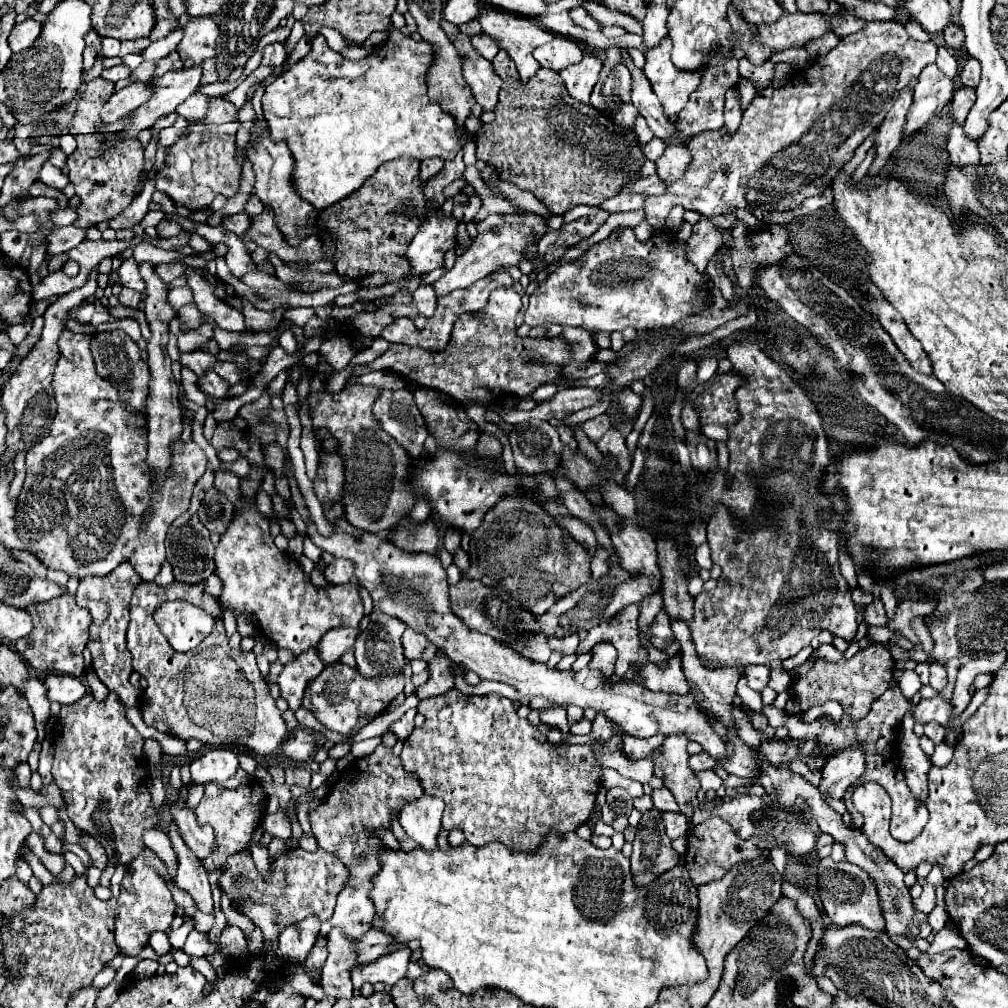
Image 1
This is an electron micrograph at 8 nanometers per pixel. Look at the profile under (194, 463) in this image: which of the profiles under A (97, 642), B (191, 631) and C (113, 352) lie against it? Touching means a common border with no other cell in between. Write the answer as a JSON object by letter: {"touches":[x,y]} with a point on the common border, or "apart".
{"A":{"touches":[115,569]},"B":"apart","C":{"touches":[107,379]}}

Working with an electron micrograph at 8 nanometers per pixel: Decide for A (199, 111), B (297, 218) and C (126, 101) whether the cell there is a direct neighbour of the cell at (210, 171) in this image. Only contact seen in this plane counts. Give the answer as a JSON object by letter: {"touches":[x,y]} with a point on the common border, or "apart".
{"A":{"touches":[206,113]},"B":{"touches":[236,118]},"C":"apart"}

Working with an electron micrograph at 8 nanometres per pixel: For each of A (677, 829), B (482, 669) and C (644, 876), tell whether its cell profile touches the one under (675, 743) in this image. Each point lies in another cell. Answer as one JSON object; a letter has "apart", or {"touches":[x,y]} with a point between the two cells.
{"A":{"touches":[684,815]},"B":{"touches":[680,733]},"C":"apart"}

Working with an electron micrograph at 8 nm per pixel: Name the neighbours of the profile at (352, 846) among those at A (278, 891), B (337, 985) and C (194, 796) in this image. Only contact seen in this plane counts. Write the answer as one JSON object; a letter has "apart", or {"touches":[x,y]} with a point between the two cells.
{"A":{"touches":[346,880]},"B":{"touches":[344,933]},"C":"apart"}

